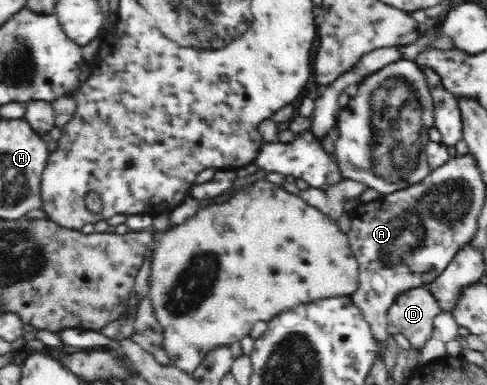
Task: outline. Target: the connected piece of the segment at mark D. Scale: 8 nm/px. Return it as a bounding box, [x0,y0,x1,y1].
[387,286,446,351]

